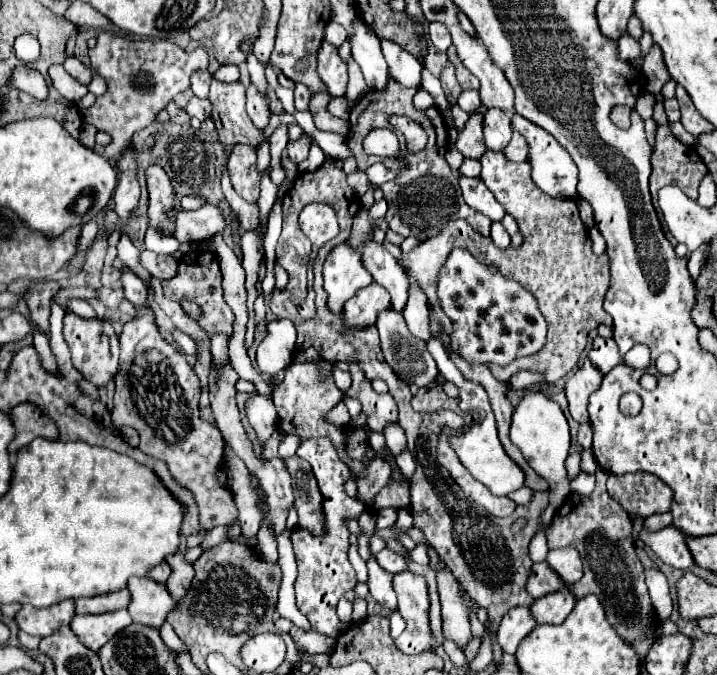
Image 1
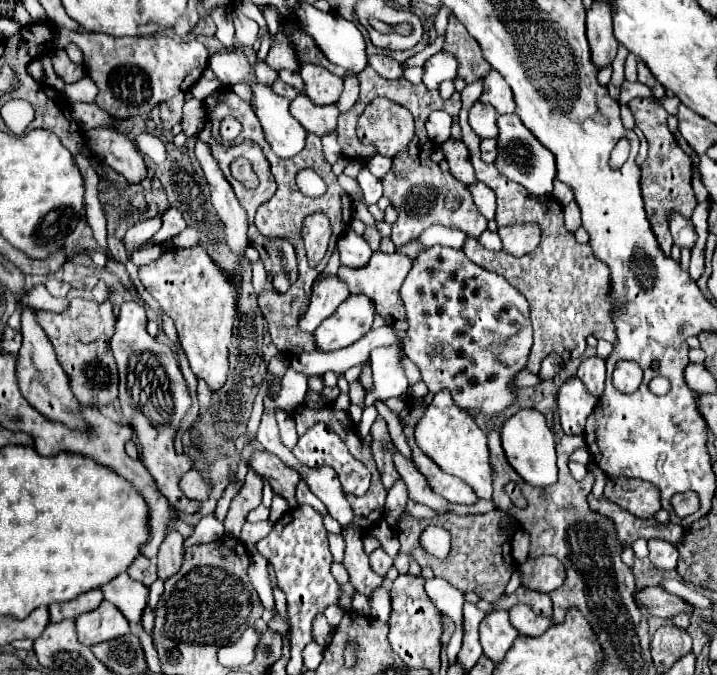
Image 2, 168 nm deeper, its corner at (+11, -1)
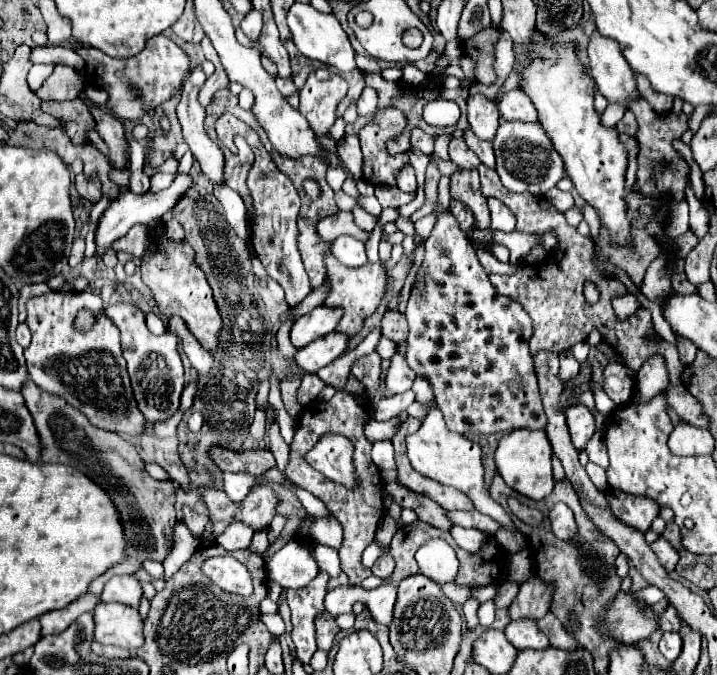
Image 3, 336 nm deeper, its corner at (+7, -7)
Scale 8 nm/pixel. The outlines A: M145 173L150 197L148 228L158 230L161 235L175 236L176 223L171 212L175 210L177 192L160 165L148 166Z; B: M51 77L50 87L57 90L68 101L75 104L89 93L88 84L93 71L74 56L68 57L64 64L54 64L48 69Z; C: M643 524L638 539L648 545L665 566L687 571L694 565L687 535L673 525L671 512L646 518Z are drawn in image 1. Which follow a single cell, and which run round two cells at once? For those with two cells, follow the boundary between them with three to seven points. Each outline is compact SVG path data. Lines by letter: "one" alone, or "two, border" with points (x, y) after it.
A: one
B: two, border (63, 64), (63, 68), (73, 78), (87, 86)
C: two, border (644, 524), (652, 531), (672, 524)

